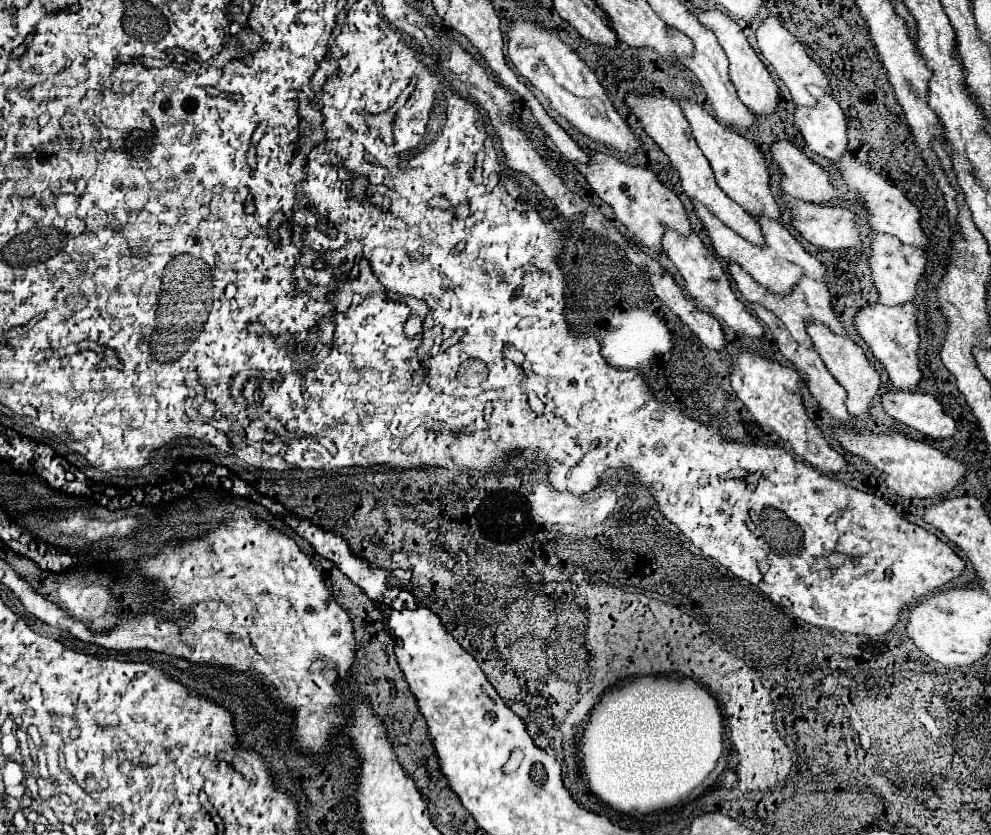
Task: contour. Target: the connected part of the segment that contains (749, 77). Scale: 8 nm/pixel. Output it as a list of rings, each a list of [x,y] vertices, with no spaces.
[[[704,10],[702,14],[698,14],[698,22],[706,28],[712,28],[720,46],[724,48],[728,62],[730,62],[728,74],[730,74],[730,80],[736,88],[740,102],[746,104],[754,114],[770,114],[778,104],[778,86],[774,84],[774,80],[772,80],[770,72],[766,70],[766,66],[762,64],[762,60],[756,56],[756,52],[748,44],[740,26],[730,16],[726,16],[722,10]]]

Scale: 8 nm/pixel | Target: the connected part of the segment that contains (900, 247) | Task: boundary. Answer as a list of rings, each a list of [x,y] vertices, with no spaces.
[[[872,232],[866,258],[868,258],[868,266],[870,266],[872,284],[878,290],[882,304],[894,306],[894,304],[912,302],[916,298],[916,284],[918,284],[918,280],[924,272],[924,266],[926,266],[926,256],[920,248],[904,246],[904,244],[900,244],[900,240],[894,240],[892,236]]]

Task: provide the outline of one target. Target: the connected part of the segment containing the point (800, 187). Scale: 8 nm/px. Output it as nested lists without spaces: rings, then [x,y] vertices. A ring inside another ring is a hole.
[[[788,140],[774,142],[770,152],[772,162],[780,170],[780,186],[788,196],[810,202],[828,202],[844,196],[844,190],[832,188],[822,166],[808,160],[808,156]]]

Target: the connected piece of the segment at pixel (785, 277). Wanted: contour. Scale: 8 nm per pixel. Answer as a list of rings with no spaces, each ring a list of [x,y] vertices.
[[[692,200],[694,204],[694,210],[696,210],[696,216],[698,220],[704,224],[704,228],[708,230],[708,236],[710,236],[710,242],[712,242],[712,248],[716,250],[718,256],[726,258],[726,260],[734,260],[738,262],[758,284],[762,284],[764,288],[772,290],[772,292],[790,292],[790,288],[794,288],[794,284],[798,284],[798,280],[802,276],[814,276],[816,280],[822,280],[826,270],[824,266],[812,258],[802,246],[800,242],[778,222],[778,220],[772,220],[768,216],[754,216],[756,222],[760,224],[762,228],[762,234],[764,234],[764,246],[756,246],[748,240],[744,240],[740,234],[736,234],[734,230],[730,230],[722,220],[718,220],[704,204],[700,204],[698,200]]]

